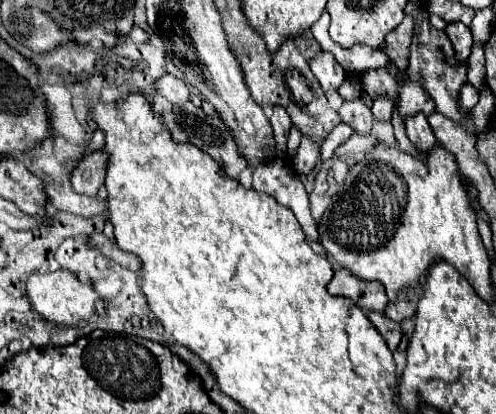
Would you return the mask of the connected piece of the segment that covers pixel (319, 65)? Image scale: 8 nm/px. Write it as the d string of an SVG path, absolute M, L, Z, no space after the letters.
M319 51L311 61L311 71L315 73L315 77L319 79L323 91L329 91L329 89L337 89L343 79L345 79L345 71L341 65L337 65L335 57L329 53L329 51Z

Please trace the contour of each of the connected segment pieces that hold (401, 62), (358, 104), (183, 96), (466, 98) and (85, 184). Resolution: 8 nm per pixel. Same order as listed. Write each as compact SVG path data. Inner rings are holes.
M405 15L402 23L386 36L383 45L383 51L395 61L401 77L404 76L408 66L407 60L413 29L413 18L410 15Z
M355 99L355 101L345 101L339 107L339 115L341 121L349 123L357 133L367 135L371 131L371 123L373 123L373 115L369 105L365 105L363 99Z
M165 73L159 81L155 81L155 93L165 97L169 103L183 103L189 99L187 85L173 73Z
M467 83L467 85L463 85L463 89L461 89L461 95L459 95L459 105L461 105L461 109L473 109L475 105L477 105L477 101L479 101L479 91L471 85L471 83Z
M103 151L89 153L83 161L79 161L79 165L73 171L73 177L71 177L73 189L77 193L95 197L103 187L105 169L107 169L107 153Z

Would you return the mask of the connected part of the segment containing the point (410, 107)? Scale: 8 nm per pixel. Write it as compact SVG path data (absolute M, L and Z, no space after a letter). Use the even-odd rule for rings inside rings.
M409 81L407 85L401 87L401 97L399 97L399 113L403 117L413 115L413 113L425 113L431 115L435 111L435 103L431 101L431 97L427 95L427 91L419 85L415 85L415 81Z

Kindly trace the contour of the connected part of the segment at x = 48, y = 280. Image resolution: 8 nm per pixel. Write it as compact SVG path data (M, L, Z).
M59 269L55 273L33 273L27 281L27 297L39 315L59 325L77 325L83 319L87 321L95 317L95 303L101 299L91 283L81 283L75 273L65 269Z

